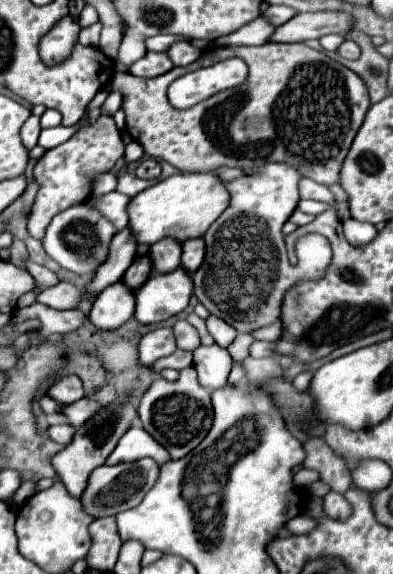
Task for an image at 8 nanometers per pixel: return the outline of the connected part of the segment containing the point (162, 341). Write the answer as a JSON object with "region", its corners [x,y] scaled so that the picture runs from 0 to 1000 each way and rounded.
{"region":[[[420,570],[420,573],[394,573],[379,577],[374,584],[364,584],[364,591],[354,594],[354,632],[379,639],[389,636],[399,625],[410,622],[430,622],[445,611],[445,587],[440,587],[440,573]]]}

